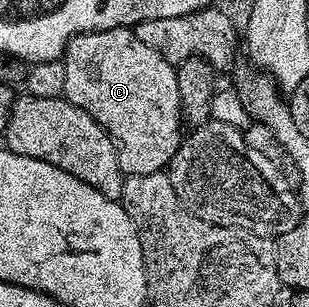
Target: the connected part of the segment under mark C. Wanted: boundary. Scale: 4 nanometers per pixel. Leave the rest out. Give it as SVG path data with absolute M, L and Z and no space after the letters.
M115 27L109 31L91 31L85 35L75 35L64 51L62 62L66 69L66 89L63 98L75 107L80 107L116 144L118 165L125 176L145 175L164 171L174 153L180 147L182 112L178 97L178 77L174 64L166 61L158 49L150 49L143 41L138 41L135 30Z

